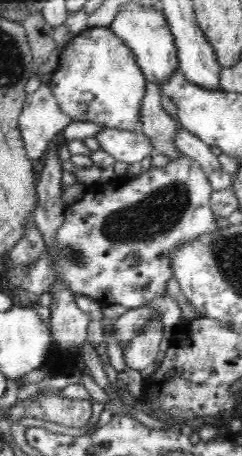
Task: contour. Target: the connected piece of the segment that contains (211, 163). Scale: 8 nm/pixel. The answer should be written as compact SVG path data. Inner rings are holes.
M180 127L177 129L174 141L176 149L180 150L182 155L194 158L200 164L202 171L207 174L221 169L218 157L212 153L210 145L201 140L195 133Z

